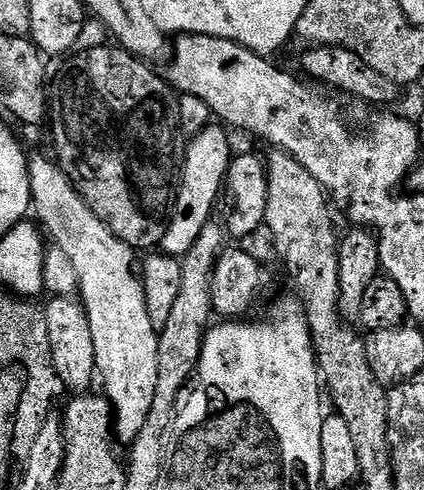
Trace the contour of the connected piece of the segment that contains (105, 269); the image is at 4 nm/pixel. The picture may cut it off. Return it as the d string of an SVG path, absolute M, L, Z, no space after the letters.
M28 157L34 217L36 213L35 220L43 226L49 238L56 240L53 241L55 248L66 251L78 275L78 297L90 323L96 372L99 384L104 384L103 396L112 407L114 433L121 442L131 443L138 431L142 431L146 415L150 415L150 407L154 403L160 334L154 323L150 323L143 280L137 270L136 273L132 270L134 250L122 243L122 239L110 231L108 224L90 211L59 164L48 157Z

